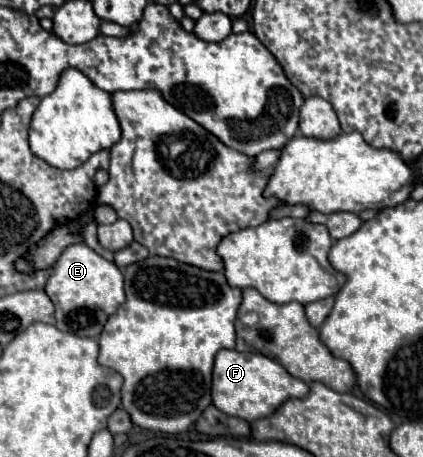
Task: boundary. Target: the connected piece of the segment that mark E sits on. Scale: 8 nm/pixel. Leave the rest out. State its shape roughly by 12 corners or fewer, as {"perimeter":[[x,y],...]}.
{"perimeter":[[85,243],[45,283],[59,331],[93,339],[125,301],[117,265]]}

